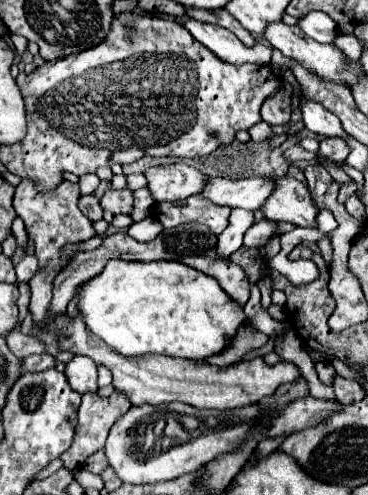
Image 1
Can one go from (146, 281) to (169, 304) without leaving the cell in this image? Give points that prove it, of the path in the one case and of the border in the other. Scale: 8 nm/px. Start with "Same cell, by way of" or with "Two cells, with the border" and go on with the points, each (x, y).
Same cell, by way of (158, 296)

